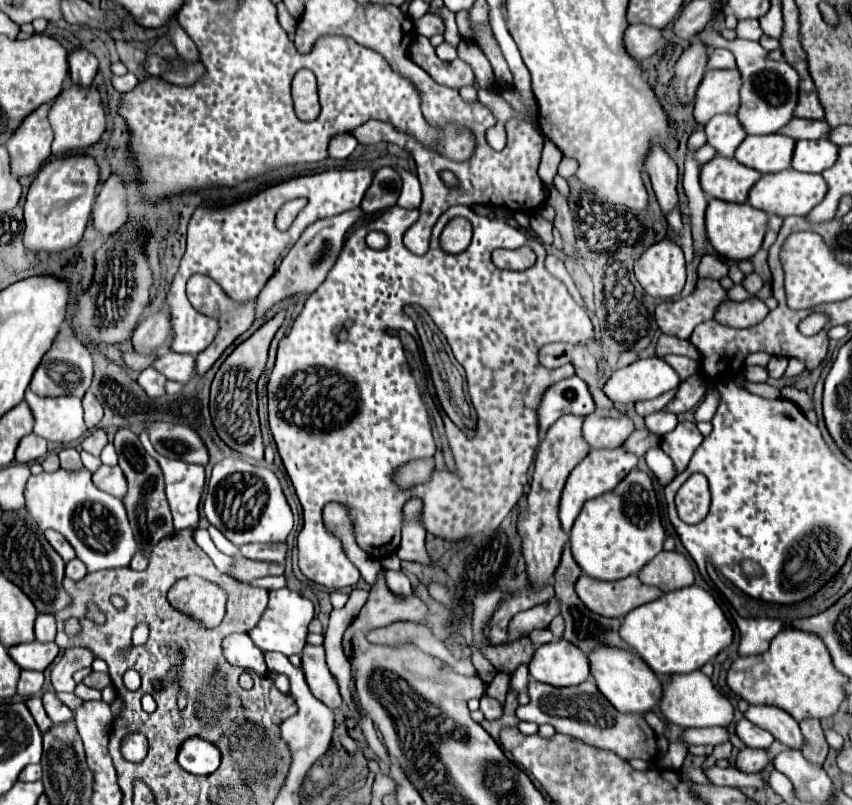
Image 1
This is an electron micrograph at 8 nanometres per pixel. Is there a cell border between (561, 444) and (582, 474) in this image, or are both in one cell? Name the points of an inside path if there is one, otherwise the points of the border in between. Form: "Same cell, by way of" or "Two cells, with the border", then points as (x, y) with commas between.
Two cells, with the border (569, 533), (564, 532), (561, 520), (559, 519), (563, 489), (571, 471), (587, 457), (592, 448)

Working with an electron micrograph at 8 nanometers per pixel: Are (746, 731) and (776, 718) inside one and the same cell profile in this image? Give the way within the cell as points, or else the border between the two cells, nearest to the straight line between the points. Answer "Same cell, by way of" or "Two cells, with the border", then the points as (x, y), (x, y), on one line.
Two cells, with the border (745, 717), (749, 721), (751, 721), (751, 723), (754, 723), (755, 725), (758, 725), (759, 727), (762, 727), (763, 729), (770, 731), (776, 740)

